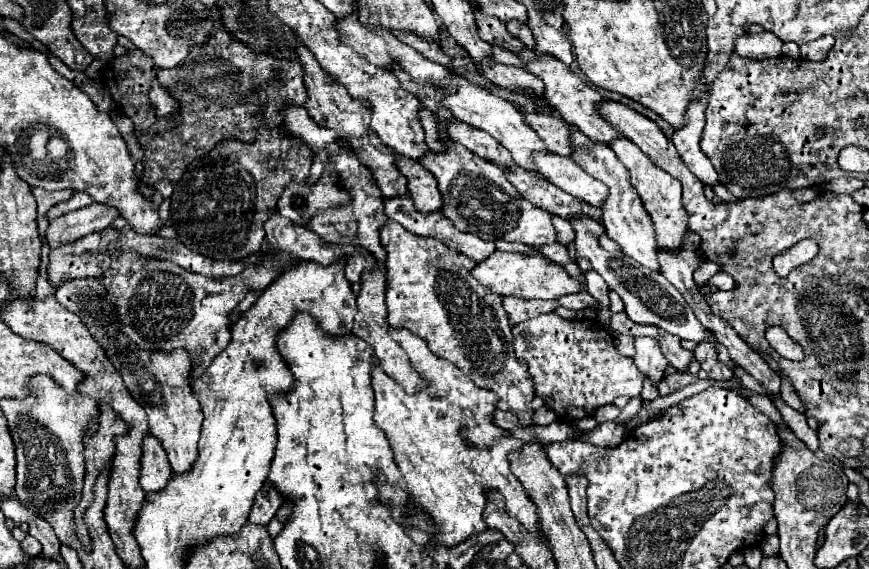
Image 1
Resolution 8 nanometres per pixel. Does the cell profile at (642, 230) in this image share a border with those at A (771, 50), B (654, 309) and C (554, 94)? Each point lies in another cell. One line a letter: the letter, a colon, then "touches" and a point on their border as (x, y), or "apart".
A: apart
B: touches (638, 263)
C: touches (588, 138)

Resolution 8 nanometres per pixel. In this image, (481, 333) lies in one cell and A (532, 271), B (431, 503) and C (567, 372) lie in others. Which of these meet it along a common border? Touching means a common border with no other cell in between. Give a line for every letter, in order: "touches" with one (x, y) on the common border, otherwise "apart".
A: touches (482, 283)
B: touches (449, 361)
C: touches (522, 360)

